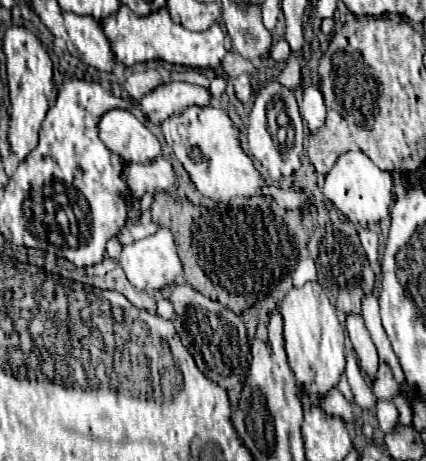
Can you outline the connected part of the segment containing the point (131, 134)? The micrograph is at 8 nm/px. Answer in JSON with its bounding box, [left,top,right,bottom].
[99,109,161,165]

